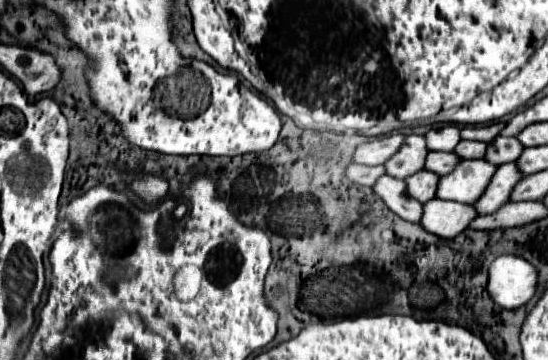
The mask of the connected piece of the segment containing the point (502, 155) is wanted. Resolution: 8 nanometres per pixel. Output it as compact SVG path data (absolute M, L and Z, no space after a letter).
M496 137L492 143L488 143L484 159L494 165L512 163L516 161L516 157L520 157L520 149L524 147L520 145L520 141L516 141L516 137Z

